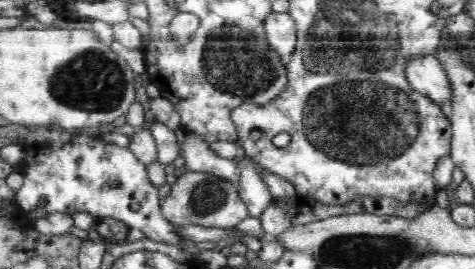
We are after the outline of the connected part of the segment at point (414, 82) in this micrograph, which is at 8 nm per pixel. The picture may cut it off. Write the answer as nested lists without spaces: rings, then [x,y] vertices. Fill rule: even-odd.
[[[436,56],[411,57],[405,69],[414,91],[425,93],[434,104],[451,103],[450,83],[446,79],[445,69]]]

